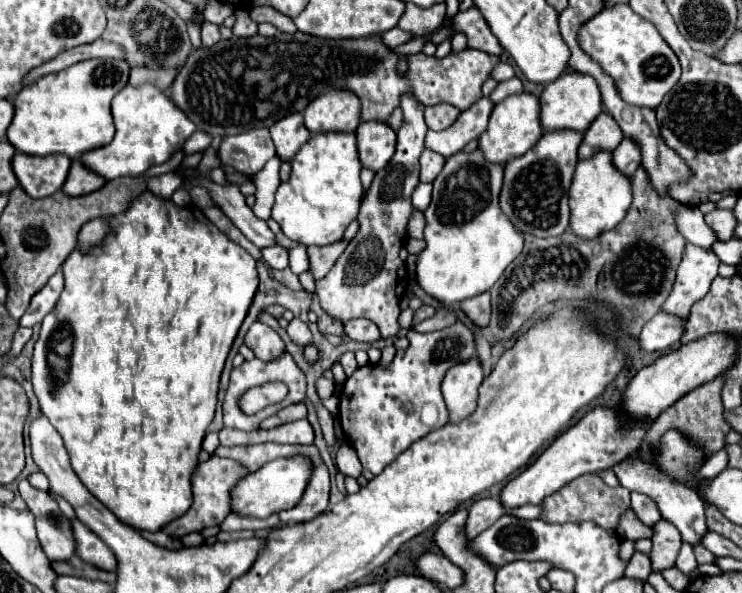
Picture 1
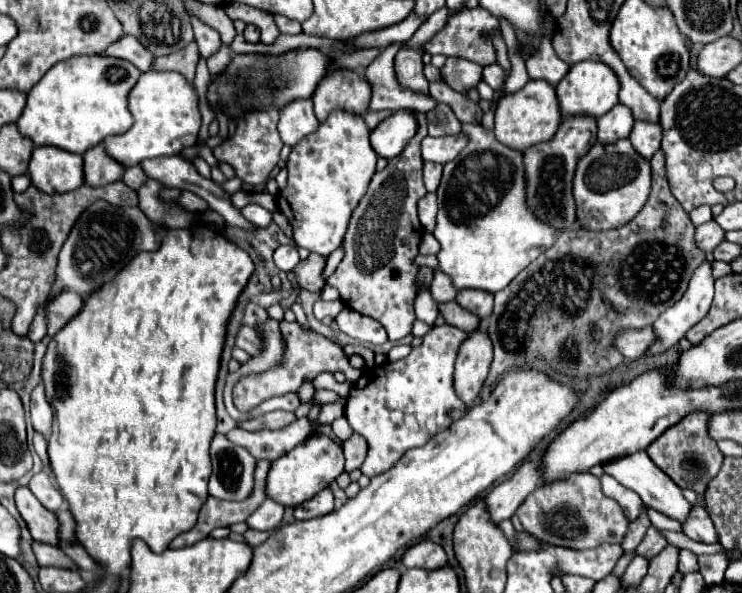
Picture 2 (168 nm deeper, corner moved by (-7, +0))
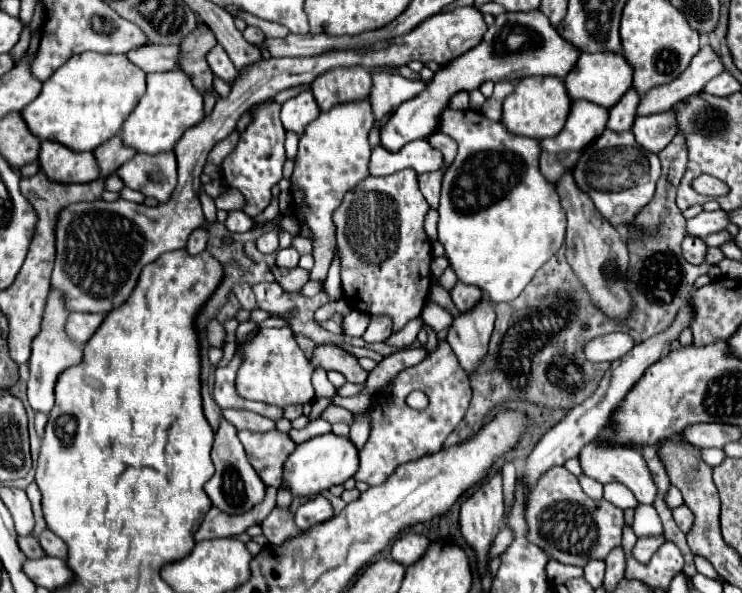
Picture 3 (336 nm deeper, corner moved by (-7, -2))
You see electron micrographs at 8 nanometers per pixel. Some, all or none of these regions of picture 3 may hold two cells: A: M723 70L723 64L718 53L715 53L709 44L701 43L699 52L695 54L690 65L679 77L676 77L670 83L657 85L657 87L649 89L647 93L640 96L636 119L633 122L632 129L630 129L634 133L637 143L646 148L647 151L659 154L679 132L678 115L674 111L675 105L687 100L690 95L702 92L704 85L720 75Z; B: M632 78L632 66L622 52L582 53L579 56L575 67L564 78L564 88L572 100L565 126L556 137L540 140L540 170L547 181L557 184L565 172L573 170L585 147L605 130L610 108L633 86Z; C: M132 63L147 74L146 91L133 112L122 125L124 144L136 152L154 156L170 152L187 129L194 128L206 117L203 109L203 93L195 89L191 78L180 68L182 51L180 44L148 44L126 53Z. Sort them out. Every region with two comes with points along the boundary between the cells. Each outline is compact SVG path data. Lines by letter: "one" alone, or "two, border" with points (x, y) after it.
A: two, border (673, 110), (669, 109), (636, 116)
B: two, border (572, 101), (578, 99), (588, 100), (609, 110)
C: two, border (179, 68), (163, 71), (147, 74)

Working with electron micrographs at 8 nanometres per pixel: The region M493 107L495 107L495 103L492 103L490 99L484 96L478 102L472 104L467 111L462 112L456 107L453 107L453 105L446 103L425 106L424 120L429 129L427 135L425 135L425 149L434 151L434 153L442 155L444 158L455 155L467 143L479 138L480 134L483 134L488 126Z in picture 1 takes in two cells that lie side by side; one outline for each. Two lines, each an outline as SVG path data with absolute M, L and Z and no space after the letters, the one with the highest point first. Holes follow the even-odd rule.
M484 96L481 97L467 111L460 112L456 121L447 129L440 132L428 130L424 141L425 149L434 151L444 158L455 155L467 143L483 134L488 126L493 107L495 107L495 103Z
M446 103L425 106L424 120L429 130L440 132L450 127L450 125L456 121L460 112L461 111L453 107L453 105Z

